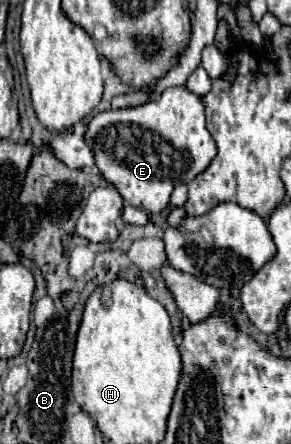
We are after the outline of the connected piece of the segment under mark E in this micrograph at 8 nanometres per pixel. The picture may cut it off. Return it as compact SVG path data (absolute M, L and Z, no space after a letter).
M186 86L164 90L158 102L92 116L86 122L84 140L92 148L96 166L106 182L116 186L128 204L142 206L148 214L166 208L174 186L190 182L216 156L216 144L206 130L204 102Z

